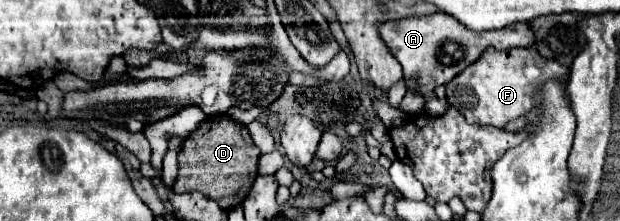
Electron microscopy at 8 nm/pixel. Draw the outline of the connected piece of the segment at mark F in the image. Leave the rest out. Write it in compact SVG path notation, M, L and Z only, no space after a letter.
M489 47L483 57L459 73L447 87L447 103L455 105L467 119L467 123L505 127L509 121L527 115L535 107L535 89L547 81L559 79L563 85L569 79L569 67L557 61L543 59L535 49L507 49L497 51Z

